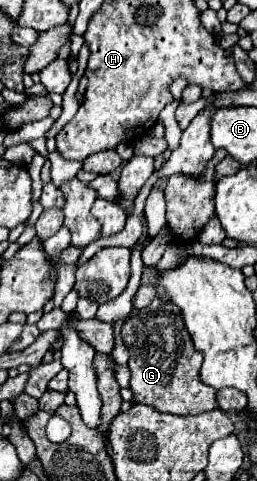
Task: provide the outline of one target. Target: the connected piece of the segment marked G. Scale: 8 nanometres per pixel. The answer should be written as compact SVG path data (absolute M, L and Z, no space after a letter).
M155 297L149 307L135 311L125 321L121 335L131 355L129 389L135 393L137 403L145 403L157 411L183 417L217 409L217 391L205 385L199 377L203 355L191 343L191 337L181 321L181 313L173 303Z

